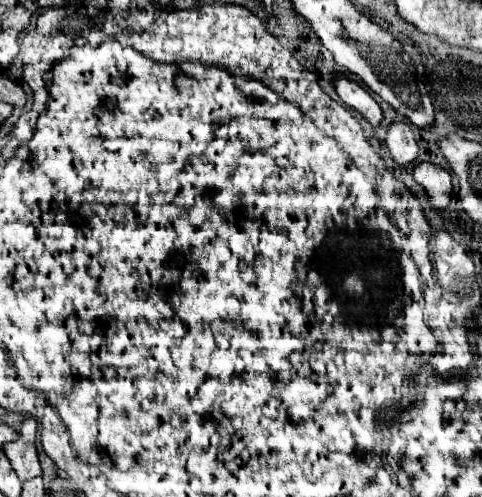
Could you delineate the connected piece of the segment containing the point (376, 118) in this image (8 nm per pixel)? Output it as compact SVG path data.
M335 74L333 76L333 86L337 96L351 108L355 108L357 112L361 112L373 126L377 126L383 118L383 112L379 108L379 104L367 94L367 90L363 86L359 86L355 80L347 78L345 74Z

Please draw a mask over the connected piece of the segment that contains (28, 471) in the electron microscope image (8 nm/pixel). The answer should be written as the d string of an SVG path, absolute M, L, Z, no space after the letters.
M33 434L33 444L25 444L23 440L15 440L15 442L5 444L3 452L11 460L11 466L21 480L41 476L41 466L39 466L37 446L35 446L35 434Z

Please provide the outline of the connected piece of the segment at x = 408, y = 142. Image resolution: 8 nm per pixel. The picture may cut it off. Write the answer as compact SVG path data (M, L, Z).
M391 122L387 126L385 144L397 164L411 164L419 156L419 148L415 142L415 132L407 122Z

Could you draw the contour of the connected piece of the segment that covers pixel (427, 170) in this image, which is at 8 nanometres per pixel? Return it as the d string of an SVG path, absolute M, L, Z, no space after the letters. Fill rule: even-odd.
M417 162L413 166L413 178L429 196L433 208L441 210L449 204L453 184L451 184L451 174L443 166L431 162Z

